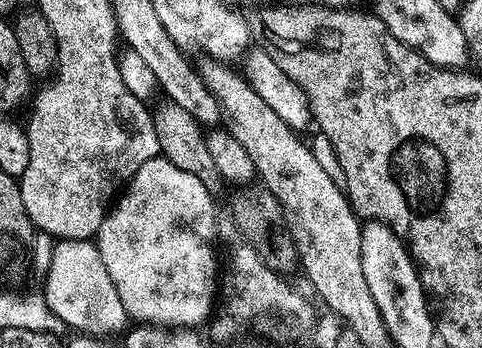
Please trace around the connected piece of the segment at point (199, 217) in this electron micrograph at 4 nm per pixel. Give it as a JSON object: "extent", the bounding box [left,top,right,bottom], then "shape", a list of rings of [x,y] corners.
{"extent":[96,155,220,328],"shape":[[[161,155],[154,156],[125,185],[124,191],[117,197],[116,203],[107,211],[104,222],[100,226],[96,243],[100,250],[100,258],[104,258],[104,270],[108,270],[108,278],[112,278],[112,286],[116,286],[116,294],[120,294],[120,302],[124,302],[127,317],[134,322],[147,324],[165,324],[176,328],[194,328],[198,324],[205,325],[211,319],[216,307],[216,293],[220,288],[220,260],[214,257],[214,227],[218,220],[214,217],[214,202],[210,191],[196,178],[196,174],[188,174],[188,170],[180,170],[180,166],[172,166]]]}

